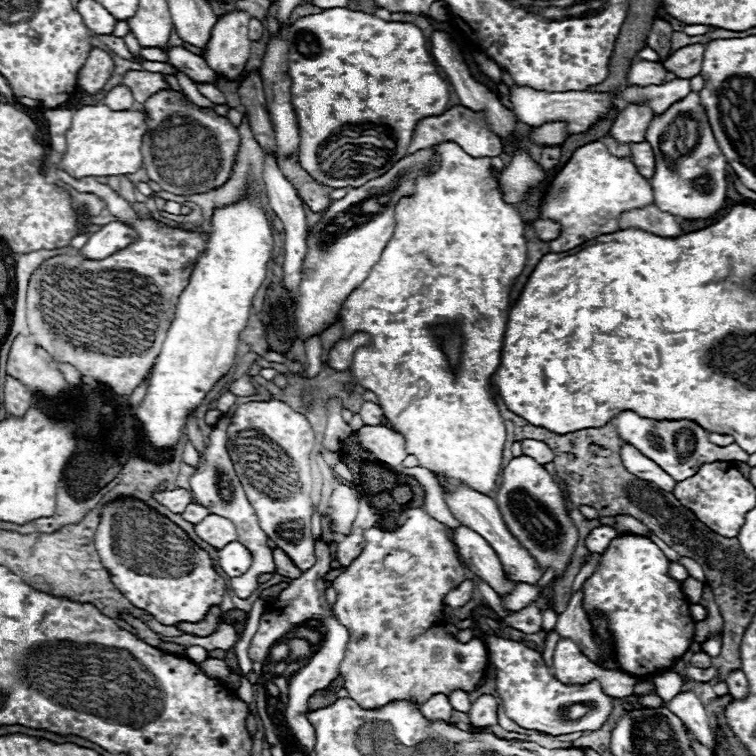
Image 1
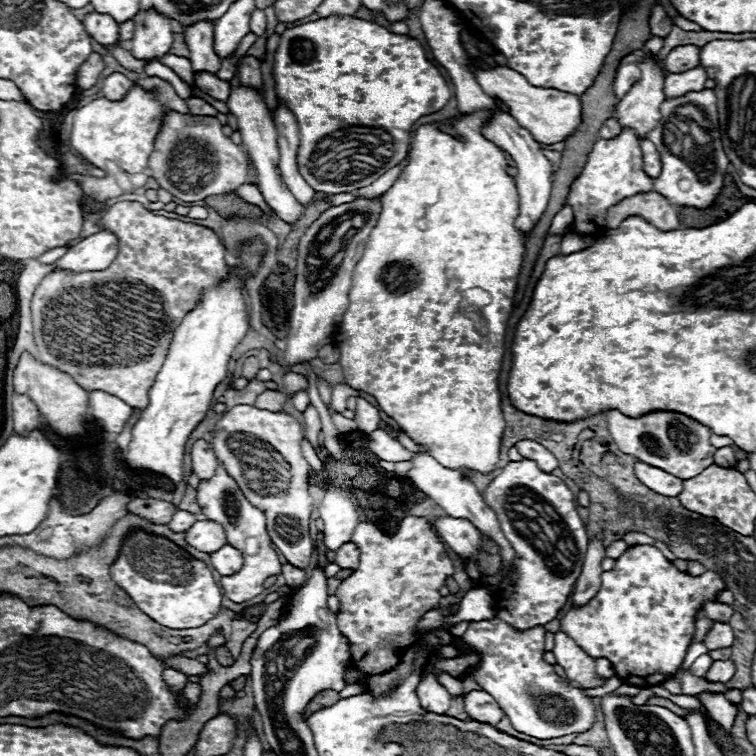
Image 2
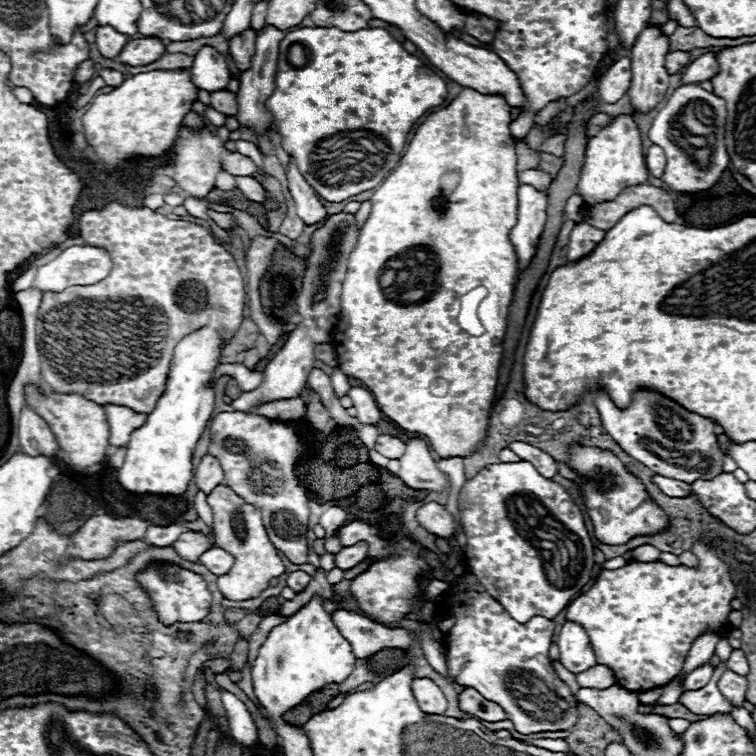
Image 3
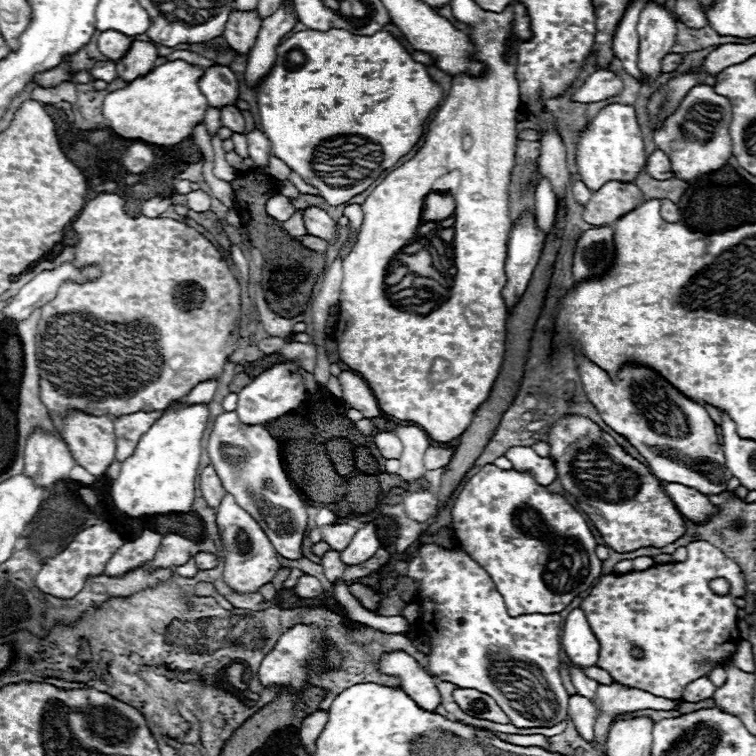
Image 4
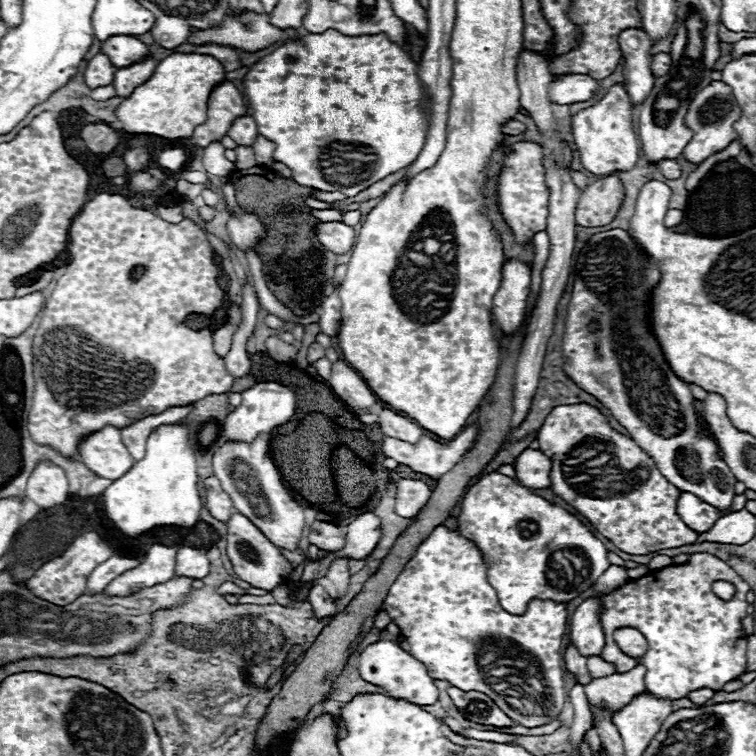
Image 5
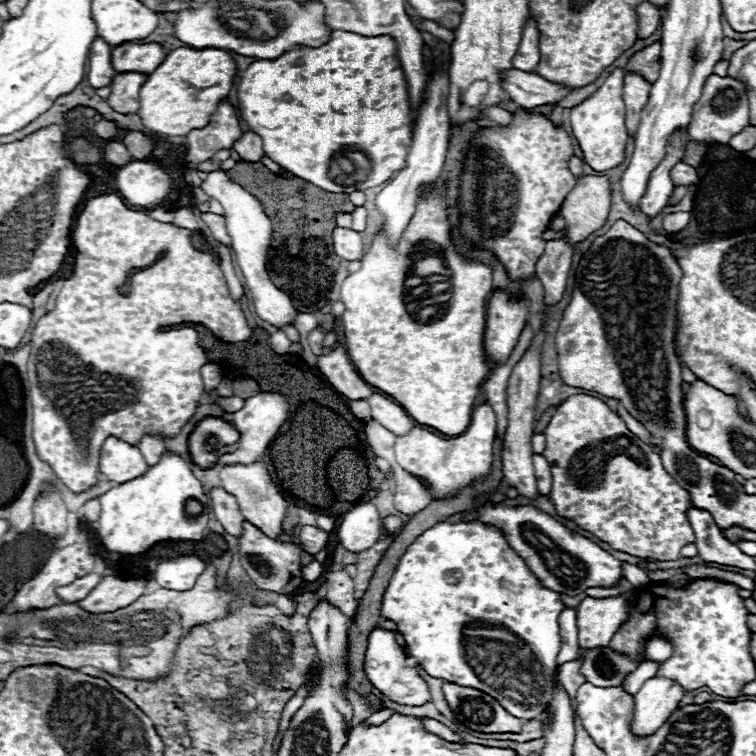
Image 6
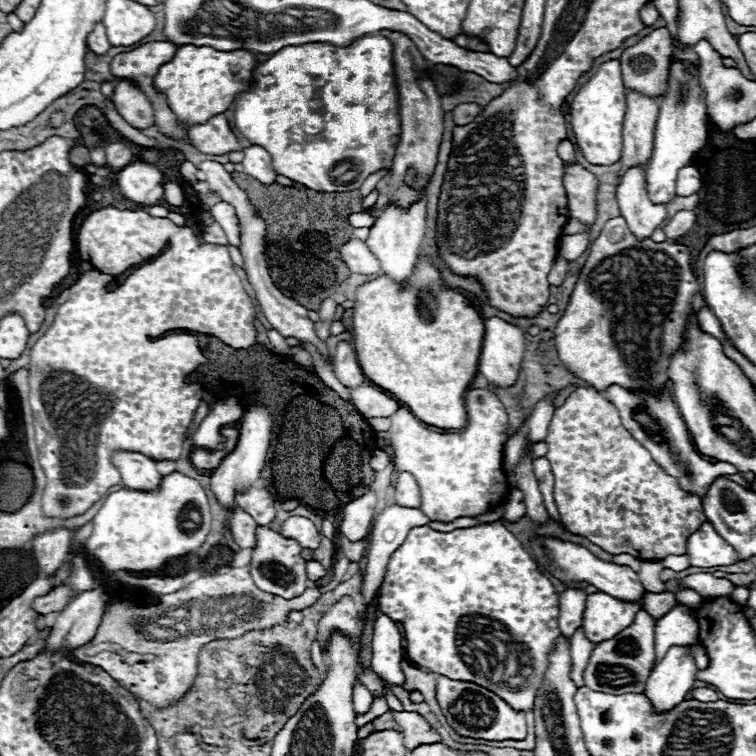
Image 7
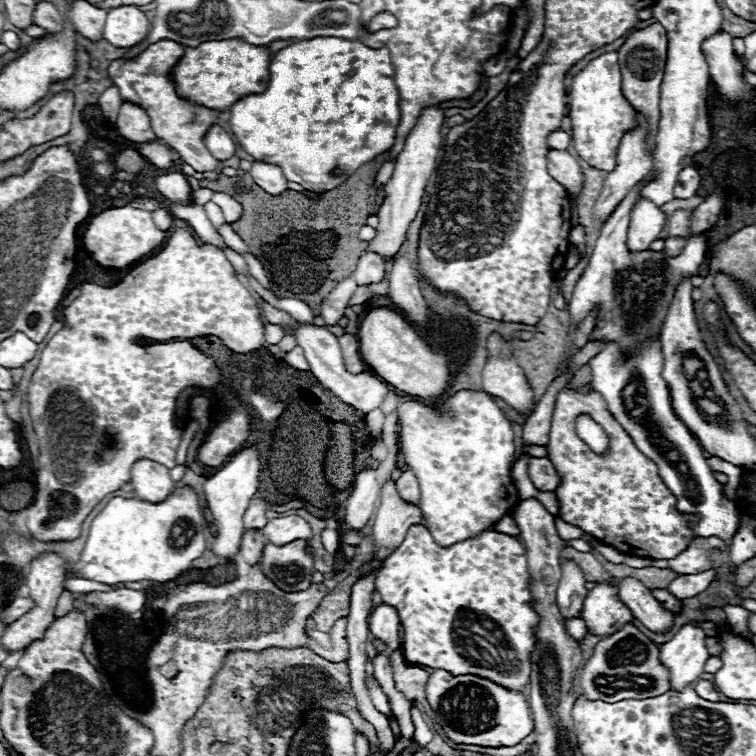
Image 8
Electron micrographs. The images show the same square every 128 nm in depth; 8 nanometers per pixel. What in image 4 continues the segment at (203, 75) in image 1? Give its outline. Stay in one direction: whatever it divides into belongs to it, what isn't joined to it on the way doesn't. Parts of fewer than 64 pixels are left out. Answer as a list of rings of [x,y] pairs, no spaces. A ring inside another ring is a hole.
[[[226,106],[220,110],[220,118],[222,118],[222,126],[230,128],[232,132],[238,132],[238,134],[244,134],[244,128],[246,128],[246,122],[244,122],[244,116],[238,108],[234,106]]]

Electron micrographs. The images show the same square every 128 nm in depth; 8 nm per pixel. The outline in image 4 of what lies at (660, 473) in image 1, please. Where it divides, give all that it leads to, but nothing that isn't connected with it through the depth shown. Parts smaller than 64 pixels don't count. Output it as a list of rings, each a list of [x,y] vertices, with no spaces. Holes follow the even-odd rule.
[[[666,484],[666,492],[676,504],[676,508],[680,510],[680,514],[692,522],[698,522],[698,524],[708,522],[708,518],[718,512],[718,508],[694,488],[688,488],[682,484]]]

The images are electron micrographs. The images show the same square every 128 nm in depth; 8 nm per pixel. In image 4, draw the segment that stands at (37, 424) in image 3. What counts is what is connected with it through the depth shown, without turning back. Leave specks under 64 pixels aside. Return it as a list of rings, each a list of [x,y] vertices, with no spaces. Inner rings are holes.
[[[36,430],[28,442],[24,452],[24,472],[34,478],[38,488],[50,488],[60,480],[68,480],[70,470],[74,466],[74,458],[68,452],[68,446],[54,436],[48,436]]]

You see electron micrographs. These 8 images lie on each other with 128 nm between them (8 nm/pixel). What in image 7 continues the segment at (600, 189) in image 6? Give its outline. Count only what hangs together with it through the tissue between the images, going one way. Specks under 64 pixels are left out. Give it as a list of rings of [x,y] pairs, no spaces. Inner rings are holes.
[[[564,164],[564,170],[570,218],[592,226],[596,218],[596,178],[580,164]],[[588,232],[576,234],[576,236],[562,236],[560,240],[560,254],[568,262],[574,262],[576,258],[580,258],[586,248],[588,248]]]

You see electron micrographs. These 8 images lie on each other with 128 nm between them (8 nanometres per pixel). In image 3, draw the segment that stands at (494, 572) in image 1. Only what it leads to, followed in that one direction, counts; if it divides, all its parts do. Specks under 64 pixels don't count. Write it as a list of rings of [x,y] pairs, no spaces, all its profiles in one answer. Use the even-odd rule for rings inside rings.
[[[426,502],[424,506],[420,506],[416,512],[416,518],[422,528],[442,538],[448,538],[456,532],[456,522],[448,514],[448,510],[438,502]]]

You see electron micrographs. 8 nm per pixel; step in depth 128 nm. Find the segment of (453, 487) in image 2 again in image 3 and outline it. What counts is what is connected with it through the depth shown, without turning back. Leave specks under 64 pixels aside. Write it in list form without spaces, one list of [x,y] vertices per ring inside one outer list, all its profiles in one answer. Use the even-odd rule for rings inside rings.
[[[410,438],[406,442],[406,452],[400,458],[396,476],[414,490],[442,490],[446,486],[444,474],[438,470],[430,448],[422,438]]]

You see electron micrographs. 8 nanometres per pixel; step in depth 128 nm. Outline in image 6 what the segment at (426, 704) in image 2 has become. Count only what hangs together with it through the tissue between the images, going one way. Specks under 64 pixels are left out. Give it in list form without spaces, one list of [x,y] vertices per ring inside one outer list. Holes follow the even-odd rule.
[[[376,626],[370,632],[366,658],[364,658],[364,670],[366,670],[366,676],[372,682],[372,686],[398,704],[422,706],[422,704],[430,702],[428,684],[418,676],[418,672],[414,672],[414,666],[408,666],[408,656],[404,652],[404,648],[396,642],[396,632],[392,632],[392,630],[384,630],[384,628]]]

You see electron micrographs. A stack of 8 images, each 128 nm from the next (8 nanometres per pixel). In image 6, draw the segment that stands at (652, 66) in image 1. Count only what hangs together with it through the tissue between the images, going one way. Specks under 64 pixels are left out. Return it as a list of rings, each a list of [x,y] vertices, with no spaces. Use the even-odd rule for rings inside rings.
[[[510,68],[504,74],[502,86],[508,90],[512,100],[522,108],[556,104],[566,94],[570,94],[568,88],[562,88],[558,84],[542,80],[536,74],[528,74],[528,72],[522,72],[522,70],[516,70],[516,68]]]

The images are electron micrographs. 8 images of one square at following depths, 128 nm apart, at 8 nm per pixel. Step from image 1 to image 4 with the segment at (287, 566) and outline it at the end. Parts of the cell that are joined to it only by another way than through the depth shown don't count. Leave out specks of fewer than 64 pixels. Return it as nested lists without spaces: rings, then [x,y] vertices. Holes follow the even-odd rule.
[[[308,574],[302,576],[292,590],[294,590],[296,596],[300,596],[300,598],[318,598],[318,596],[324,592],[322,584],[320,584],[314,576],[308,576]]]

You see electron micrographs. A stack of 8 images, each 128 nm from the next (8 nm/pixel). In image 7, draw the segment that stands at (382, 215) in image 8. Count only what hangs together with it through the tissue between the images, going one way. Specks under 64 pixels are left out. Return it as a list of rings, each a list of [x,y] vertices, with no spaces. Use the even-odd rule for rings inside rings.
[[[382,30],[382,36],[390,38],[394,46],[394,74],[396,74],[396,86],[398,86],[398,96],[400,96],[400,118],[402,118],[402,136],[396,146],[396,156],[392,160],[392,170],[390,170],[390,198],[388,204],[396,204],[402,208],[408,208],[412,202],[420,200],[420,190],[410,188],[404,178],[410,168],[416,170],[418,178],[416,184],[418,188],[424,188],[428,180],[432,178],[438,162],[438,150],[444,134],[444,110],[440,108],[440,96],[434,88],[434,84],[426,78],[420,78],[420,70],[424,66],[424,58],[414,46],[412,40],[408,40],[400,32],[390,32]]]

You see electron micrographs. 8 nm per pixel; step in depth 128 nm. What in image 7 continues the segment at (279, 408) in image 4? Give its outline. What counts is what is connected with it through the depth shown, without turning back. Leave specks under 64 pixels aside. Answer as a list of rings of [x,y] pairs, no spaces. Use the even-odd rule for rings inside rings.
[[[252,406],[244,414],[244,420],[240,426],[240,440],[238,440],[236,448],[222,460],[222,464],[214,470],[214,474],[210,478],[210,490],[214,492],[216,500],[220,502],[220,506],[226,512],[230,512],[236,506],[236,502],[234,502],[236,492],[250,488],[260,478],[264,460],[266,460],[266,450],[270,446],[270,432],[272,432],[272,418],[268,414],[268,408]]]

